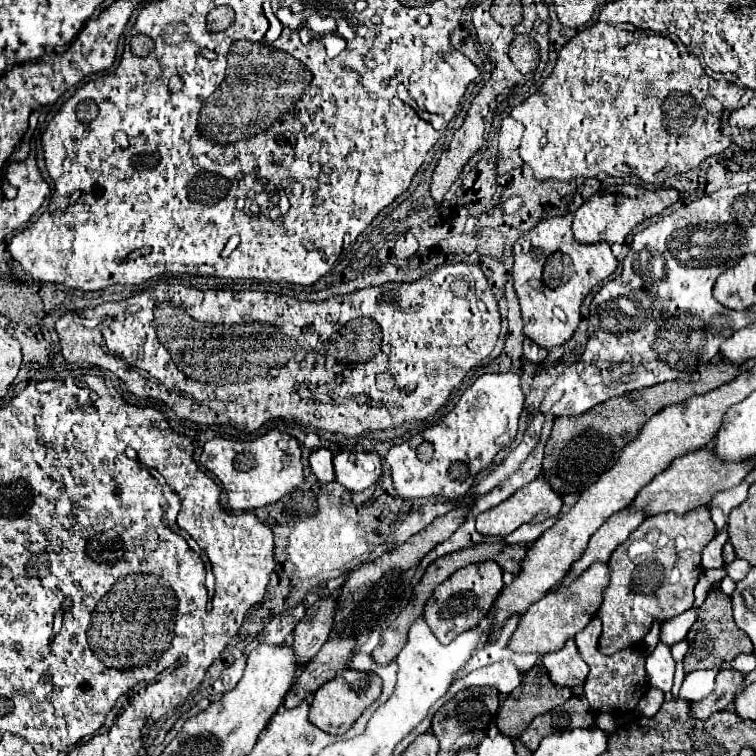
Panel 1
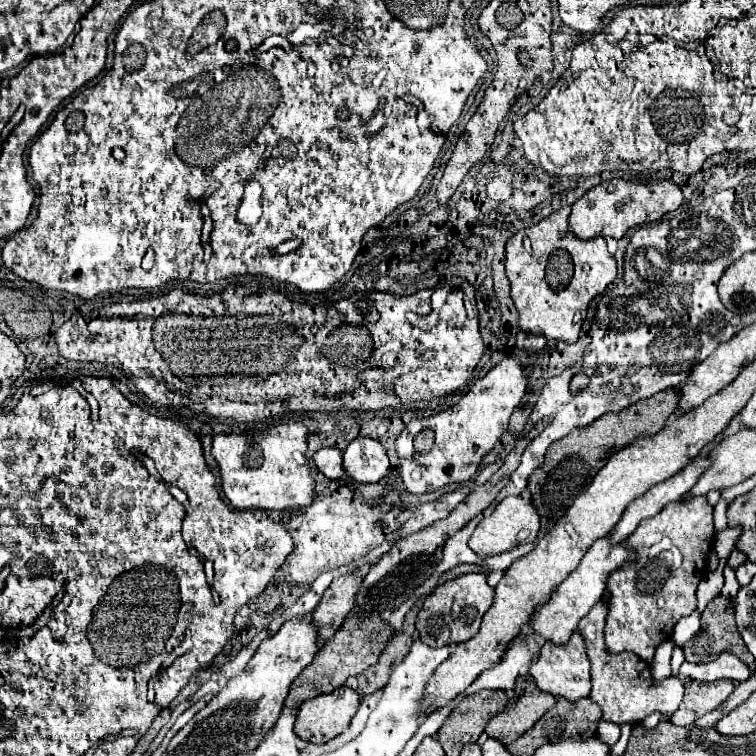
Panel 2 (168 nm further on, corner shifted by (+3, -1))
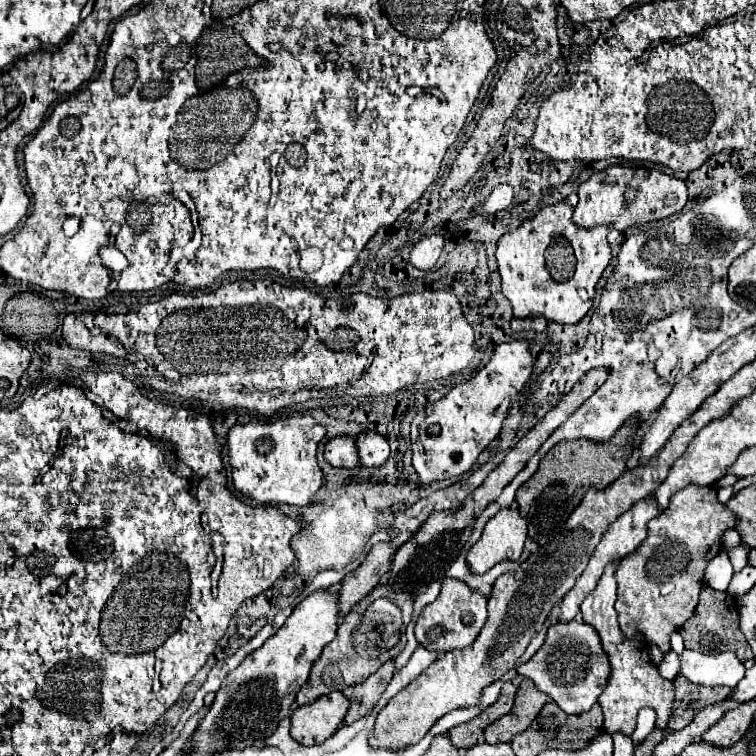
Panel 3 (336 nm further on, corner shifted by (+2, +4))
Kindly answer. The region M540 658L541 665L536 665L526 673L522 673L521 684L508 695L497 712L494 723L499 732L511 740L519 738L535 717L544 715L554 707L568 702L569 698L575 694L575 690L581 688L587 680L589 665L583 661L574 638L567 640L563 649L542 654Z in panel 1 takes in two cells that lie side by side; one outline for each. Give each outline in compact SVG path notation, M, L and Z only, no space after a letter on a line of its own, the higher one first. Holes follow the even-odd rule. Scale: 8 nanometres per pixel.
M574 638L567 640L563 649L542 654L540 658L552 685L577 690L585 684L589 665L583 661Z
M536 665L529 671L526 671L526 673L522 673L521 684L508 695L505 703L500 706L494 723L496 723L497 729L499 729L502 735L511 738L511 740L519 738L520 735L523 734L523 730L530 725L535 717L544 715L553 710L554 707L568 702L569 698L571 698L575 692L576 691L571 688L552 685L545 668L542 667L542 665Z

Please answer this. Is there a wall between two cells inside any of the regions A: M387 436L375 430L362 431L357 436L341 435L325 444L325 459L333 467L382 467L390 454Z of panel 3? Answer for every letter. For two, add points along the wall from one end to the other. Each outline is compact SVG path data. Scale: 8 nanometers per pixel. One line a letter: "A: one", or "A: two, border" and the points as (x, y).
A: two, border (356, 436), (357, 457), (361, 465)

